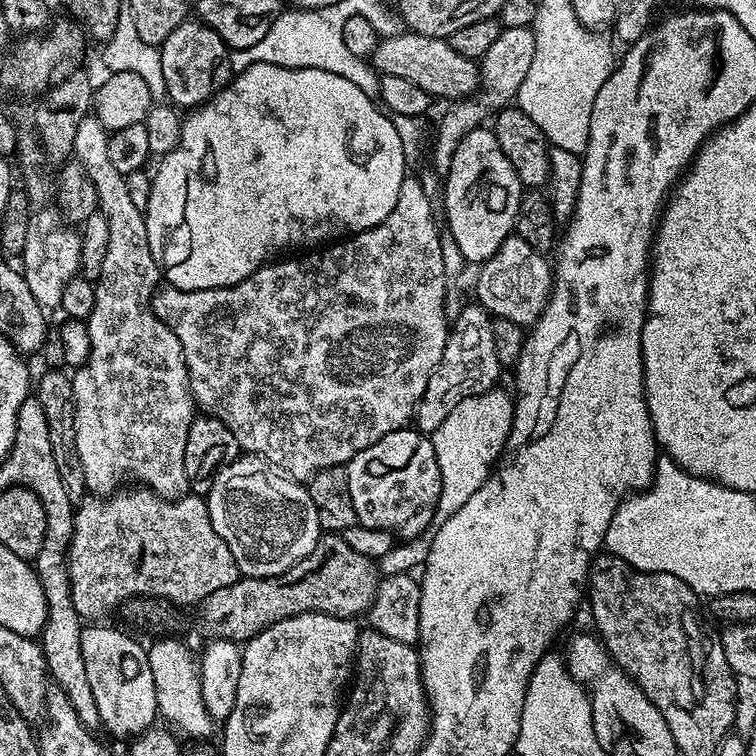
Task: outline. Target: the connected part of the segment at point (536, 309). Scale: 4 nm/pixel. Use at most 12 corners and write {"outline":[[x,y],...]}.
{"outline":[[518,235],[479,265],[475,303],[531,326],[553,265]]}

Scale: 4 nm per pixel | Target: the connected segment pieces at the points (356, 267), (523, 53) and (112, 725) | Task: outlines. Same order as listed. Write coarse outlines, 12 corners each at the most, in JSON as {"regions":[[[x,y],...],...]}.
{"regions":[[[423,182],[157,287],[195,407],[293,480],[405,427],[450,279]],[[501,27],[478,62],[479,88],[449,103],[432,164],[447,177],[466,134],[515,101],[531,28]],[[116,628],[80,641],[103,731],[138,737],[160,711],[148,648]]]}

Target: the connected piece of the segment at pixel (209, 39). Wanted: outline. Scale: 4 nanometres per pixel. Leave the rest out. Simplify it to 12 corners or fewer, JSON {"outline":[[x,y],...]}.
{"outline":[[184,20],[158,47],[165,97],[200,107],[234,75],[228,45]]}

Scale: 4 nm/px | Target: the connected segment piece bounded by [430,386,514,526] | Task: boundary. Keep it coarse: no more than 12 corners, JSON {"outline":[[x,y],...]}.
{"outline":[[467,396],[430,433],[442,490],[432,519],[456,513],[492,474],[514,400]]}

